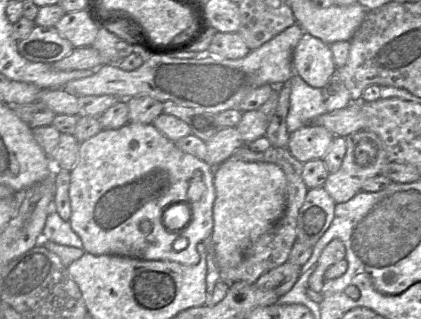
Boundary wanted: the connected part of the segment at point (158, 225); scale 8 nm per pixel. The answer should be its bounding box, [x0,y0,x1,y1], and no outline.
[68,122,215,266]

